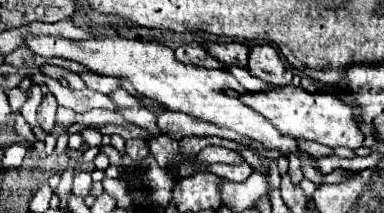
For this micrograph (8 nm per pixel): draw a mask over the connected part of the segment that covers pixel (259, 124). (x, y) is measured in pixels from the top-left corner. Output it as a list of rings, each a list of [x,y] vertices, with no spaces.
[[[23,34],[23,42],[37,56],[65,58],[65,60],[73,60],[73,62],[85,66],[87,70],[91,70],[95,74],[125,78],[135,86],[135,90],[139,94],[153,98],[157,102],[163,102],[169,110],[177,110],[177,112],[185,112],[185,114],[203,118],[203,120],[217,124],[221,128],[231,128],[243,136],[249,136],[249,138],[261,142],[267,148],[281,150],[283,156],[287,152],[295,152],[303,160],[303,172],[305,172],[307,180],[319,184],[323,178],[321,172],[313,166],[313,158],[307,156],[307,152],[301,152],[297,148],[295,138],[279,134],[279,130],[275,130],[271,126],[271,122],[267,122],[261,114],[257,114],[255,110],[251,110],[249,106],[239,102],[237,98],[229,98],[227,94],[223,94],[221,84],[213,84],[211,72],[221,72],[221,70],[209,70],[209,68],[201,68],[201,66],[183,64],[175,58],[175,54],[169,46],[163,46],[157,42],[127,40],[121,36],[101,36],[101,34],[89,36],[87,40],[71,40],[71,38],[63,38],[63,36],[45,36],[45,34],[41,34],[41,36]]]

